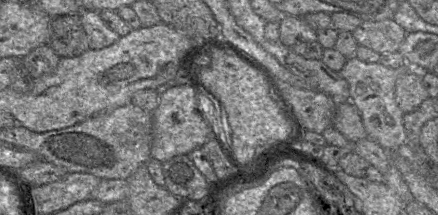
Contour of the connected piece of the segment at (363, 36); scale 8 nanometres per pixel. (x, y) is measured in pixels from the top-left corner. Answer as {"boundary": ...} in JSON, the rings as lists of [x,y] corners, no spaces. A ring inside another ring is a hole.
{"boundary":[[[393,19],[363,21],[352,32],[359,45],[379,54],[399,51],[407,32]]]}

